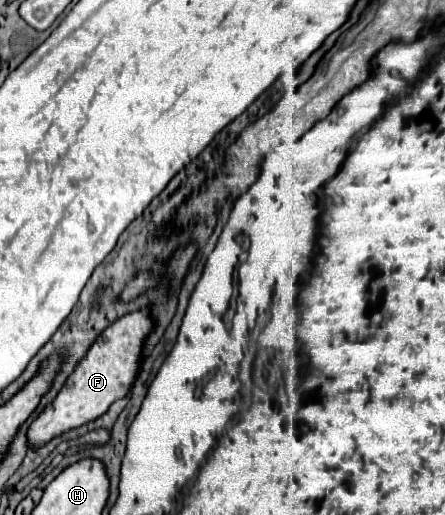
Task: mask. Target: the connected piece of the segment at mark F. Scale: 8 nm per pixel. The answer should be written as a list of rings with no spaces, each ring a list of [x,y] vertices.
[[[136,311],[130,313],[116,323],[112,323],[96,341],[92,343],[92,349],[84,355],[84,361],[76,365],[64,387],[58,391],[52,403],[44,407],[44,411],[34,419],[34,423],[28,429],[28,447],[40,449],[54,437],[60,437],[62,433],[70,429],[78,429],[100,415],[108,411],[108,407],[116,401],[126,397],[130,385],[134,383],[136,369],[138,369],[138,357],[142,349],[144,337],[152,331],[152,321],[148,317],[148,311]]]

